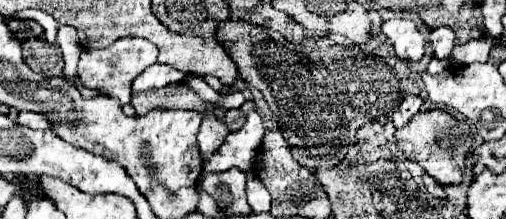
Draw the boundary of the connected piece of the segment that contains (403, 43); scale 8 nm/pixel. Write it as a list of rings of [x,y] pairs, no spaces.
[[[387,20],[381,32],[393,42],[395,56],[401,60],[421,60],[425,54],[425,38],[411,20]]]

